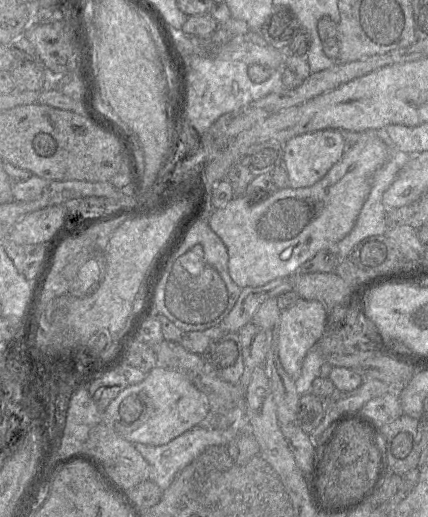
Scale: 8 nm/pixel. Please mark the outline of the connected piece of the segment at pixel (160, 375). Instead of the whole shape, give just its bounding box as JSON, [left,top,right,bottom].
[103,366,210,445]

